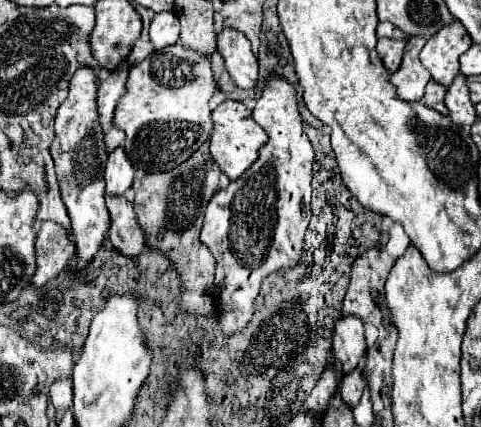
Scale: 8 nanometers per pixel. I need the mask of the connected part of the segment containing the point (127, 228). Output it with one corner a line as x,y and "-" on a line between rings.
124,195
106,197
106,207
112,221
108,237
114,249
126,257
140,255
144,251
144,237
142,237
142,231
138,229
132,203

